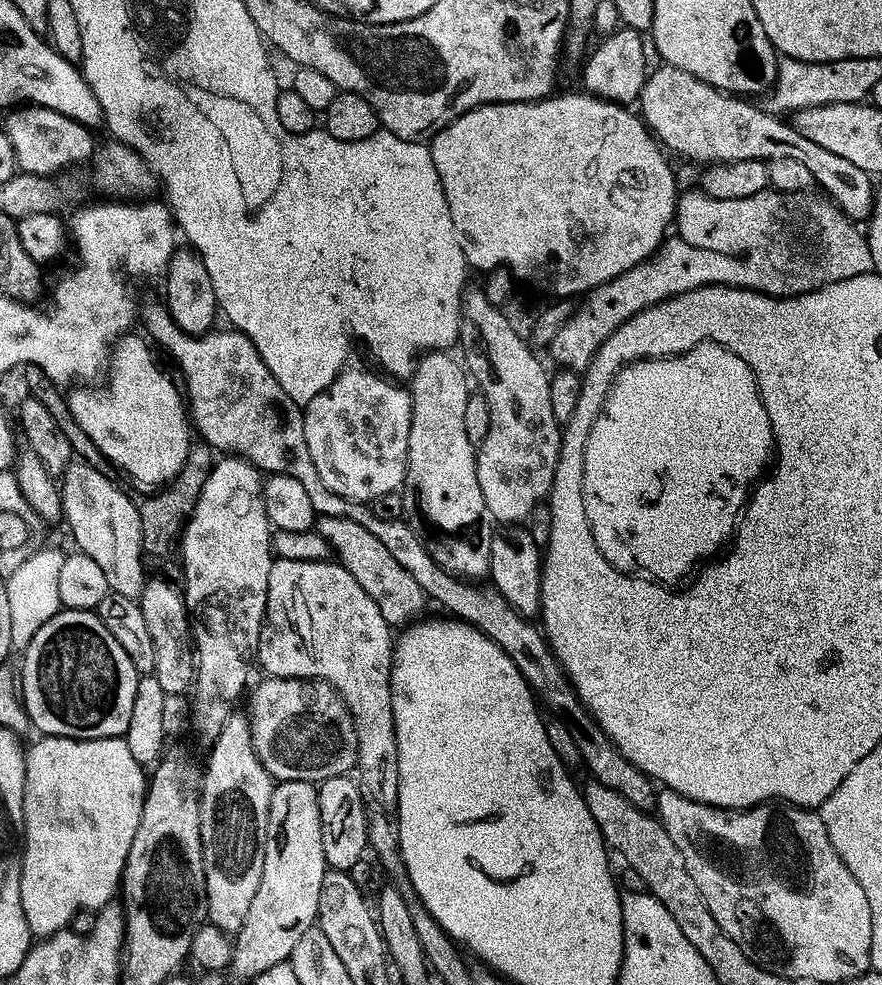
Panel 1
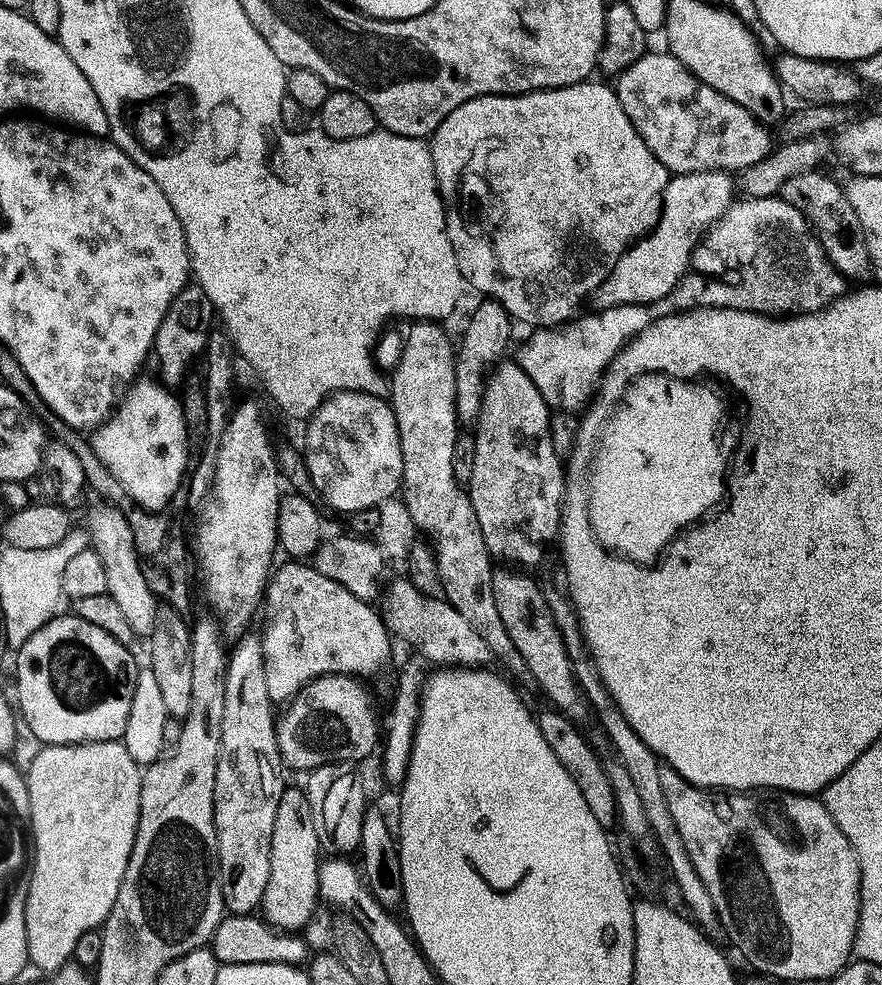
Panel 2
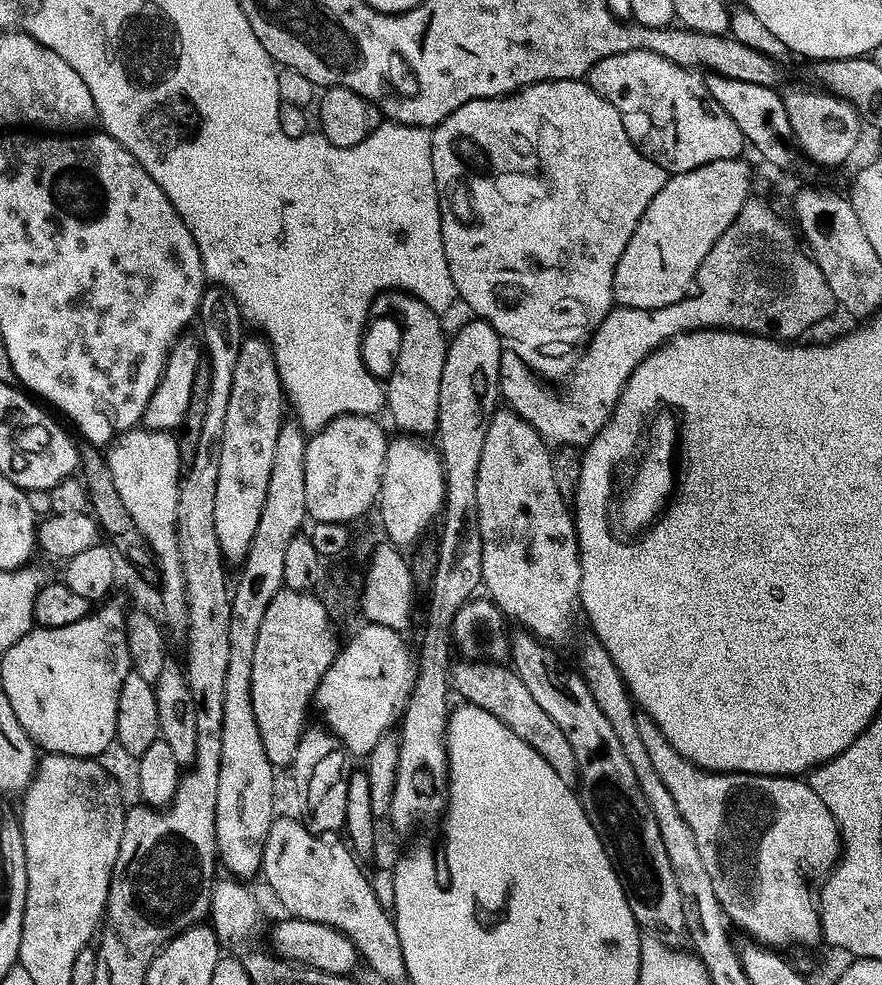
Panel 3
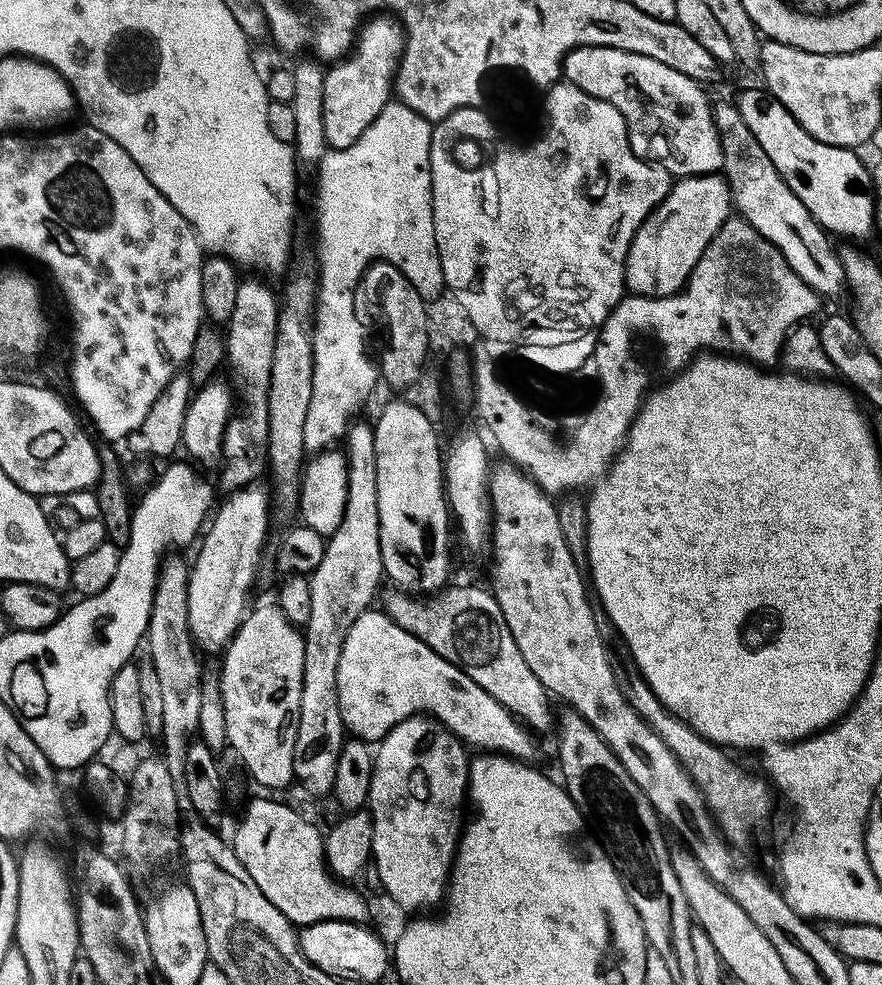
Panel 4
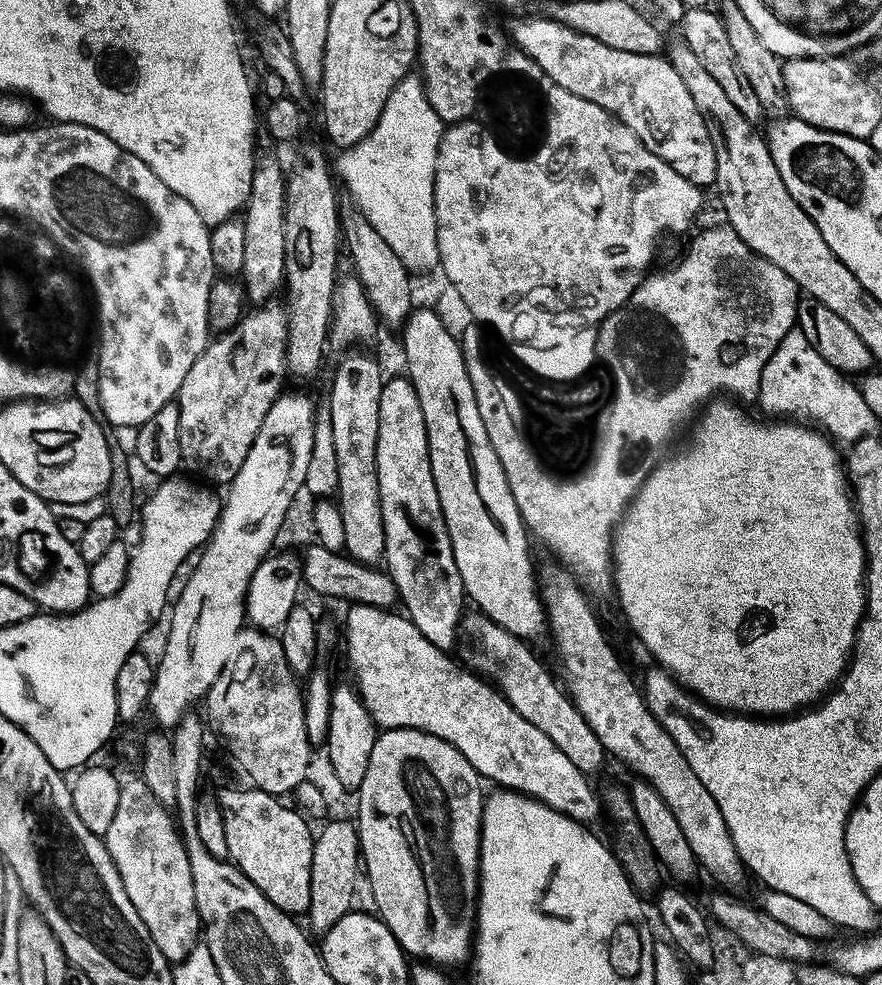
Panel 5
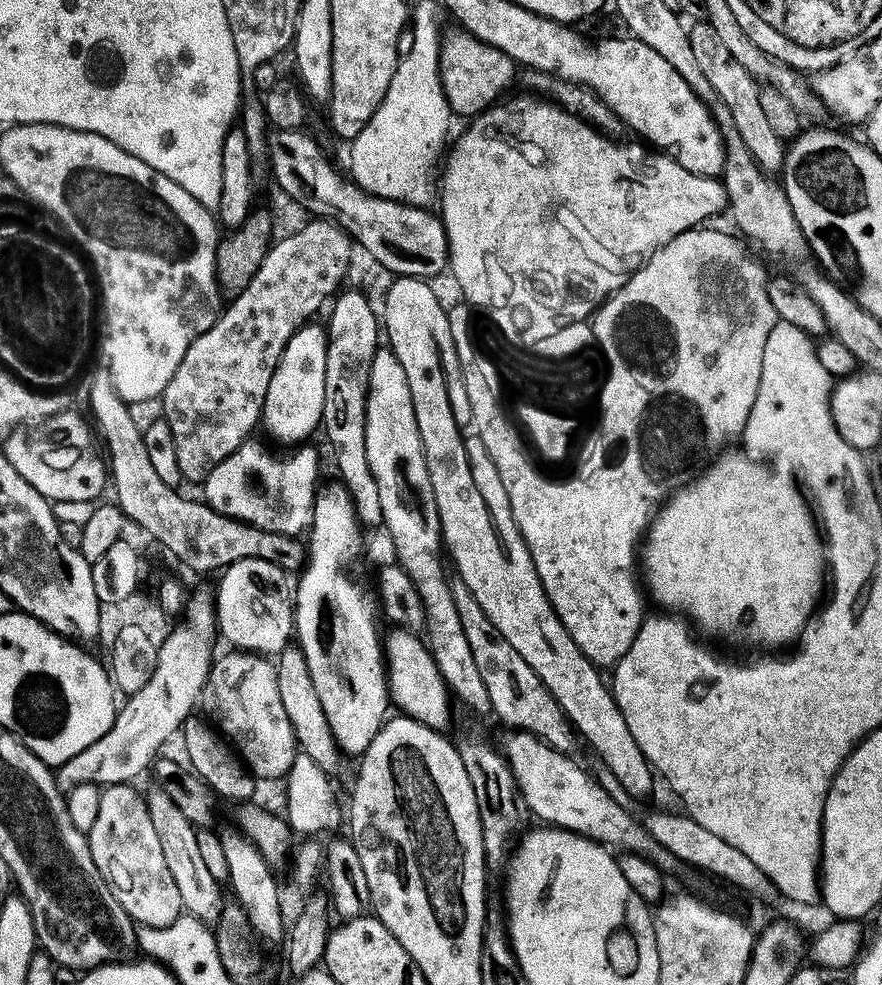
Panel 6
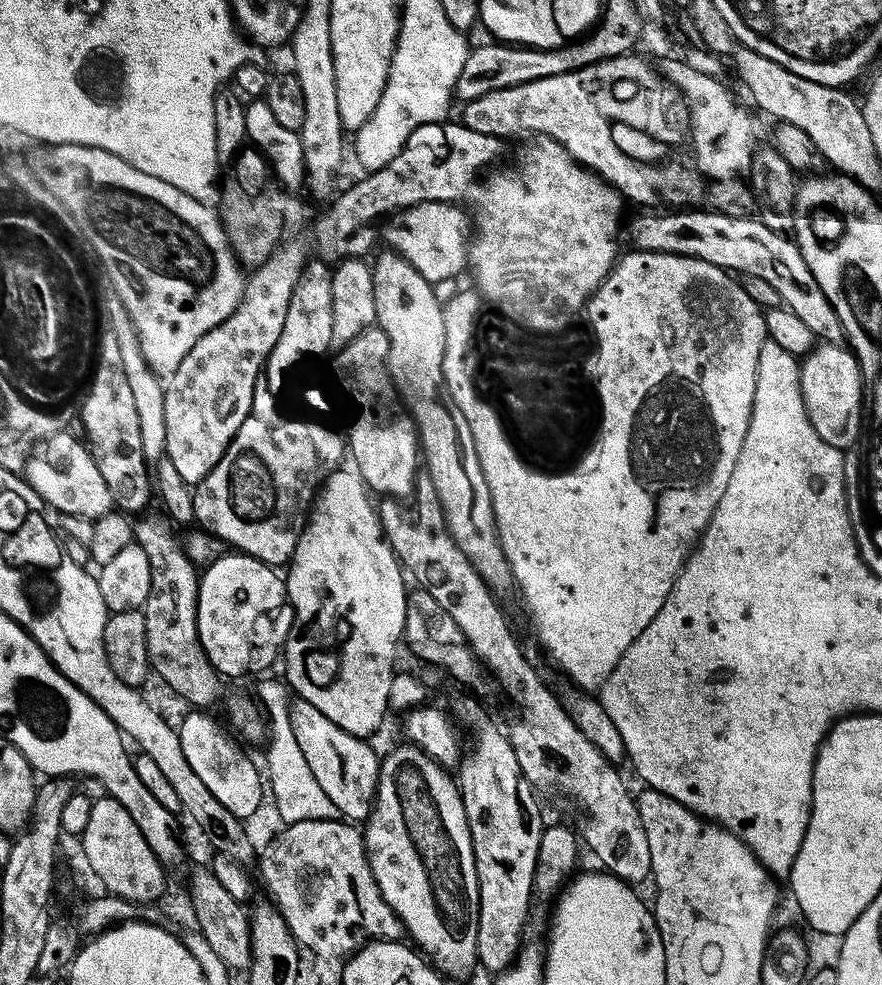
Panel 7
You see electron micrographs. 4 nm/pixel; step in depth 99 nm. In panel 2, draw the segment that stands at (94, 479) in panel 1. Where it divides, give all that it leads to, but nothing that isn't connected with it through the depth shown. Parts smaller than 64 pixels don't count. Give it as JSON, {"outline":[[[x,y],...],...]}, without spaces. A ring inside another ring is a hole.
{"outline":[[[96,502],[88,512],[86,527],[92,536],[91,547],[102,560],[102,566],[106,572],[107,593],[112,595],[115,602],[118,602],[119,609],[122,610],[123,617],[126,618],[127,625],[133,631],[136,638],[151,637],[158,611],[158,601],[156,595],[146,586],[144,577],[144,566],[142,557],[136,551],[134,534],[128,524],[127,515],[119,512],[112,502]]]}

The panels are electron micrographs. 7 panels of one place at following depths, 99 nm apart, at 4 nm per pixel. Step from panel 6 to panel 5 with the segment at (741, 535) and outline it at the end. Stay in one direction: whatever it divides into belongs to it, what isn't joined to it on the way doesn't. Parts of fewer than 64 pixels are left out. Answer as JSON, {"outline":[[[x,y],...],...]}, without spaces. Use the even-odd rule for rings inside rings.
{"outline":[[[713,398],[703,405],[699,413],[700,421],[692,428],[692,441],[685,446],[684,452],[680,452],[662,461],[652,472],[645,475],[643,483],[640,484],[636,495],[629,500],[612,534],[612,583],[616,600],[624,611],[630,627],[636,631],[636,636],[648,647],[648,652],[653,656],[655,663],[663,668],[669,676],[675,678],[689,692],[695,694],[699,699],[715,706],[720,710],[731,710],[736,714],[786,714],[795,711],[799,706],[808,706],[819,701],[821,696],[839,681],[842,673],[850,663],[850,651],[856,640],[856,629],[864,611],[866,603],[866,557],[864,555],[864,538],[862,529],[858,523],[858,513],[853,503],[853,493],[850,491],[849,479],[845,473],[845,465],[842,456],[836,453],[837,445],[823,431],[815,432],[807,428],[807,423],[787,424],[787,419],[780,418],[777,424],[767,424],[764,420],[755,420],[747,416],[740,408],[739,403],[728,398]]]}

